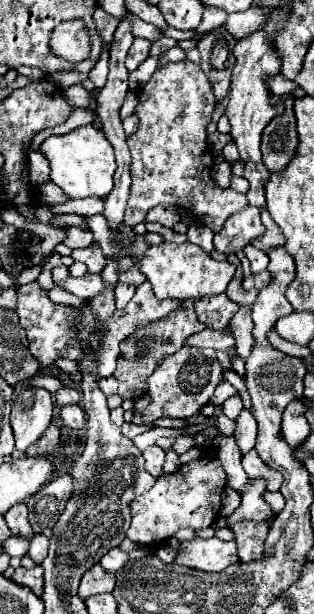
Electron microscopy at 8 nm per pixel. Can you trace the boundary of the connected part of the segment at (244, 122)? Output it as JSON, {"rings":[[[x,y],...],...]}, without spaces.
{"rings":[[[259,30],[255,32],[251,38],[241,40],[235,44],[233,48],[233,56],[237,58],[237,64],[233,68],[231,74],[231,86],[229,86],[229,102],[225,108],[225,114],[231,122],[231,138],[239,148],[239,160],[245,164],[245,172],[243,178],[247,178],[249,182],[249,204],[257,206],[259,210],[265,208],[265,182],[269,178],[269,172],[265,170],[263,162],[261,162],[261,150],[259,150],[259,142],[261,142],[261,132],[263,128],[283,112],[283,104],[277,104],[275,108],[269,106],[269,90],[265,86],[265,82],[261,82],[263,76],[275,76],[279,74],[279,66],[281,60],[277,58],[273,46],[265,40],[265,32]]]}

